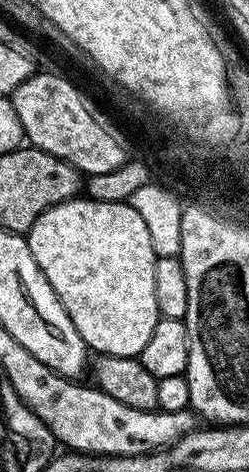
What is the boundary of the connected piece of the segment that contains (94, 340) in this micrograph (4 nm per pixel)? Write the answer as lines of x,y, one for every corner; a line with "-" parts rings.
76,197
41,213
25,238
33,253
33,261
41,265
41,273
45,273
49,285
53,285
61,305
65,305
65,313
69,313
80,340
100,355
130,359
139,357
161,318
155,304
157,293
153,293
153,269
157,256
153,251
149,228
141,219
141,214
127,201
110,203

